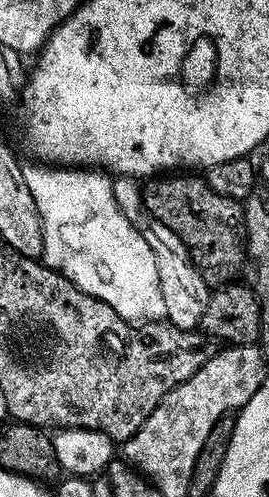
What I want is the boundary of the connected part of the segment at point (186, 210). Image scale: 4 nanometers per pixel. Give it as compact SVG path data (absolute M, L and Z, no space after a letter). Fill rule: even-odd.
M166 176L161 180L147 181L142 186L142 207L156 220L172 228L175 236L186 245L190 259L194 261L194 266L202 274L207 286L228 286L237 279L234 277L241 272L242 262L244 266L248 258L244 245L244 206L239 199L214 192L209 184L198 176Z

